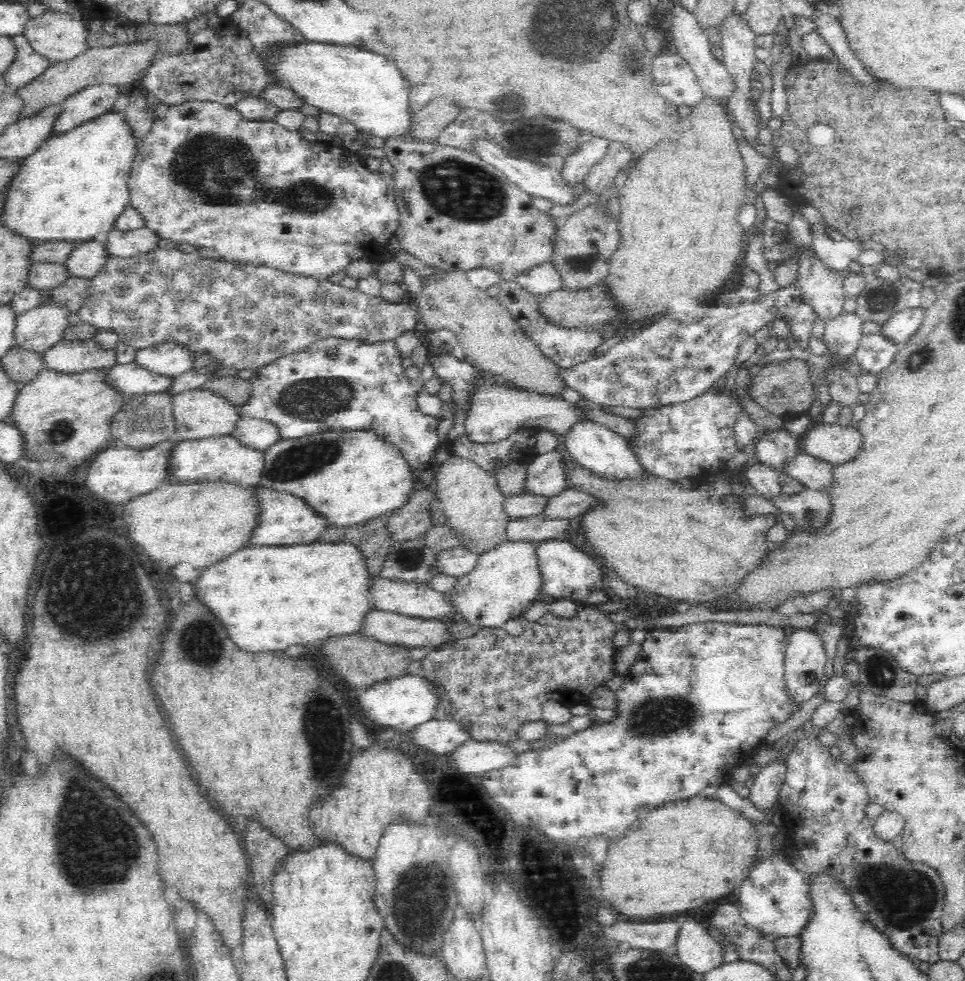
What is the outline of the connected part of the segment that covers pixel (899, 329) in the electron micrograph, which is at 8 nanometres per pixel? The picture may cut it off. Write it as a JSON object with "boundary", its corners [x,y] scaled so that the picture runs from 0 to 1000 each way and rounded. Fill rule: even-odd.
{"boundary":[[[954,312],[932,316],[914,332],[912,338],[935,353],[953,334],[958,319],[959,316]]]}

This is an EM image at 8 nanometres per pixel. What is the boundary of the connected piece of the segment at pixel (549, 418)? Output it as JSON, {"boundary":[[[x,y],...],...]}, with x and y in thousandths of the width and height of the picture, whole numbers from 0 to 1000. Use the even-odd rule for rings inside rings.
{"boundary":[[[499,383],[488,406],[488,419],[482,426],[484,445],[495,453],[513,452],[526,446],[539,434],[558,434],[561,438],[587,444],[598,432],[606,431],[605,417],[582,406],[543,399],[535,393],[509,392]]]}

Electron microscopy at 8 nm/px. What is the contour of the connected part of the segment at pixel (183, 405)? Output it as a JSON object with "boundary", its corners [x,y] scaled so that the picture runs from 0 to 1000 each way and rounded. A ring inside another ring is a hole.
{"boundary":[[[210,396],[191,398],[187,402],[179,403],[178,412],[181,435],[187,450],[238,443],[245,436],[245,429],[250,427],[247,415],[221,398]]]}

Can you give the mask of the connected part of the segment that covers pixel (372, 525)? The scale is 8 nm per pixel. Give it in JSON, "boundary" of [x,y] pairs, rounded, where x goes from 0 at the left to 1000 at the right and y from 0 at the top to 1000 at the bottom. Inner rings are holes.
{"boundary":[[[391,527],[373,535],[363,537],[342,537],[331,546],[332,551],[348,555],[349,551],[364,551],[371,556],[380,568],[380,578],[384,585],[393,587],[402,564],[409,552],[402,539],[400,527]]]}

